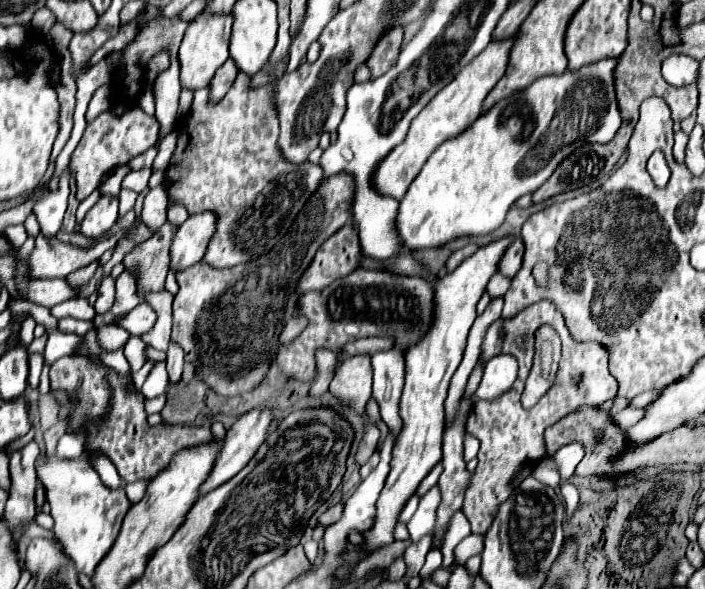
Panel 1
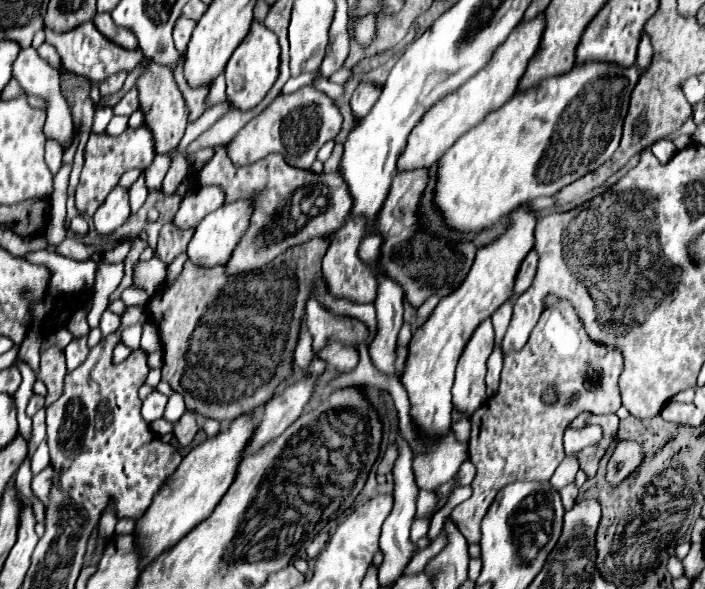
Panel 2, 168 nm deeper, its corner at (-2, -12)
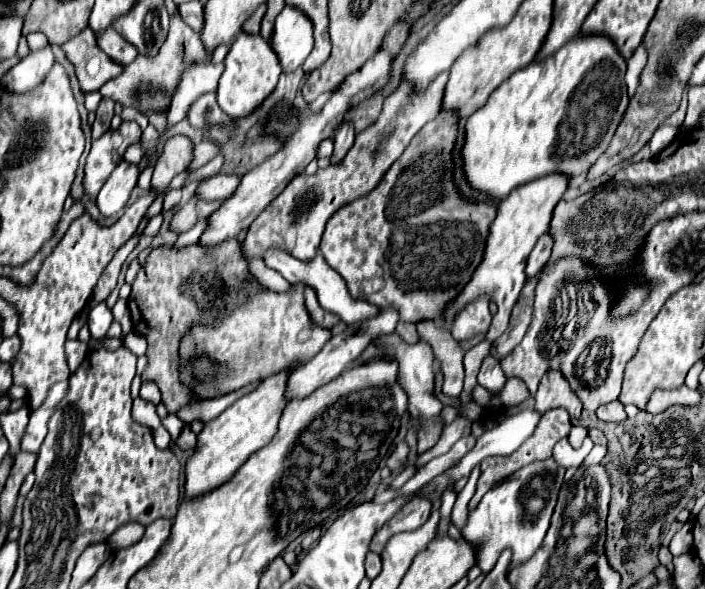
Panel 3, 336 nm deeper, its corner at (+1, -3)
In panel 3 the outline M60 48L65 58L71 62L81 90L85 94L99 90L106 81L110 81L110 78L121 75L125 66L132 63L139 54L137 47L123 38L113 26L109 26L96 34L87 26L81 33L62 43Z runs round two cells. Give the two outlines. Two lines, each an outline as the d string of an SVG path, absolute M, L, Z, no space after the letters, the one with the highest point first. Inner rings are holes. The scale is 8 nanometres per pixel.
M88 26L60 46L65 58L71 62L81 90L87 94L121 75L125 66L110 59L101 47L98 47L96 34Z
M113 26L97 32L96 39L98 47L101 47L110 59L117 60L117 63L127 66L138 57L137 47L123 38Z

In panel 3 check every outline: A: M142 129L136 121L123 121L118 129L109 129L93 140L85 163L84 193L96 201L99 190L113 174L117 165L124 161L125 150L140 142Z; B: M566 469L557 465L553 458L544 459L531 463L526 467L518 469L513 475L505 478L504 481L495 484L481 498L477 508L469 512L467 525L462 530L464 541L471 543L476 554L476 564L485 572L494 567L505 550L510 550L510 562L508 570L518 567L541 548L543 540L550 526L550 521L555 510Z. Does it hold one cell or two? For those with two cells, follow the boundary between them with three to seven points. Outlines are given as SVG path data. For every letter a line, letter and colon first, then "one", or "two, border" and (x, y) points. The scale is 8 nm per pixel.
A: one
B: one

